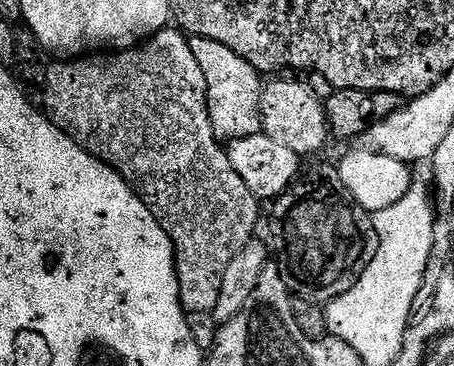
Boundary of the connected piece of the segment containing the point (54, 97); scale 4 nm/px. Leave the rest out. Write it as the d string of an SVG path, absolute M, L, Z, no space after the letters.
M169 25L151 39L145 39L143 43L135 47L121 49L115 53L92 53L87 57L53 62L56 64L53 67L51 64L44 76L42 107L53 125L62 129L62 133L69 135L82 149L86 149L91 155L113 167L134 188L141 201L152 210L154 217L162 225L162 229L166 229L166 233L176 249L176 276L180 282L180 304L183 305L189 316L195 317L195 315L204 314L207 316L214 311L222 290L223 274L226 273L230 263L234 261L234 257L238 257L238 253L241 253L243 247L257 234L255 233L256 222L260 219L262 203L254 193L250 193L246 181L242 181L242 177L238 177L234 165L230 165L228 152L222 146L221 140L217 139L214 129L210 125L206 77L202 77L202 69L198 66L198 60L194 58L194 49L190 49L188 40L189 36L183 30Z

